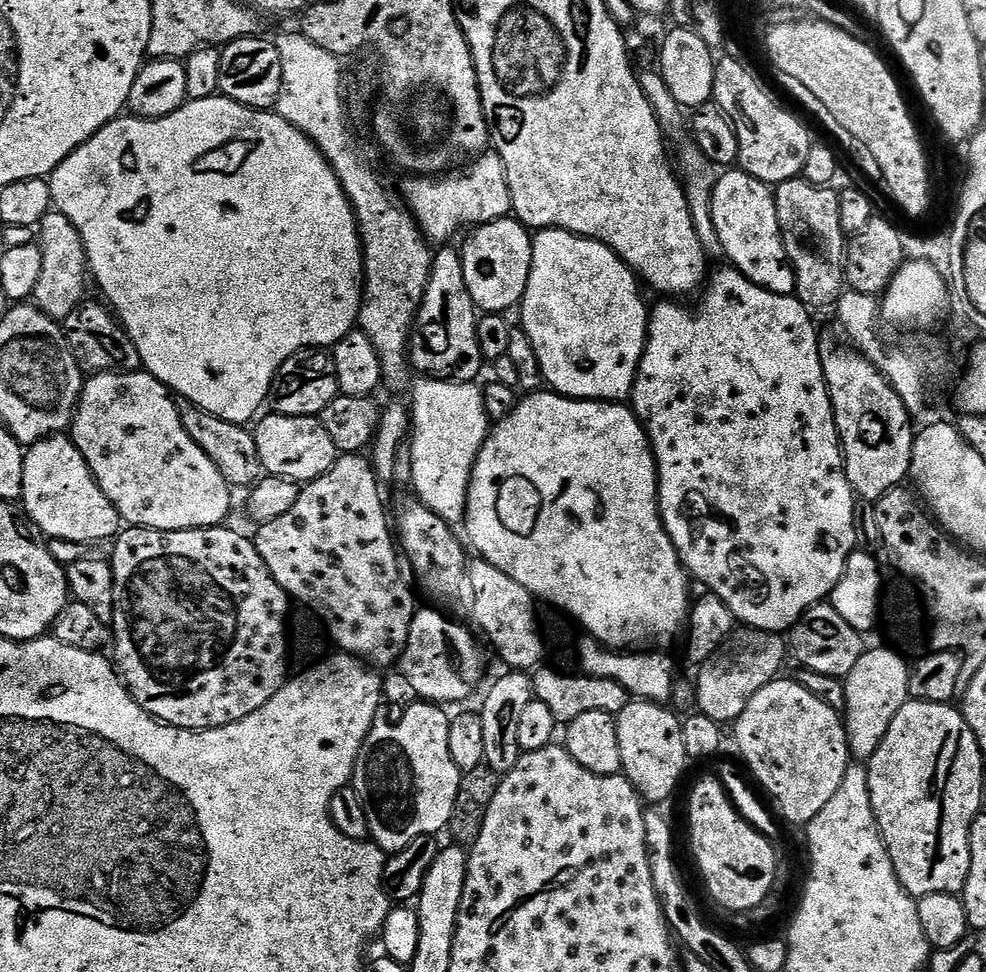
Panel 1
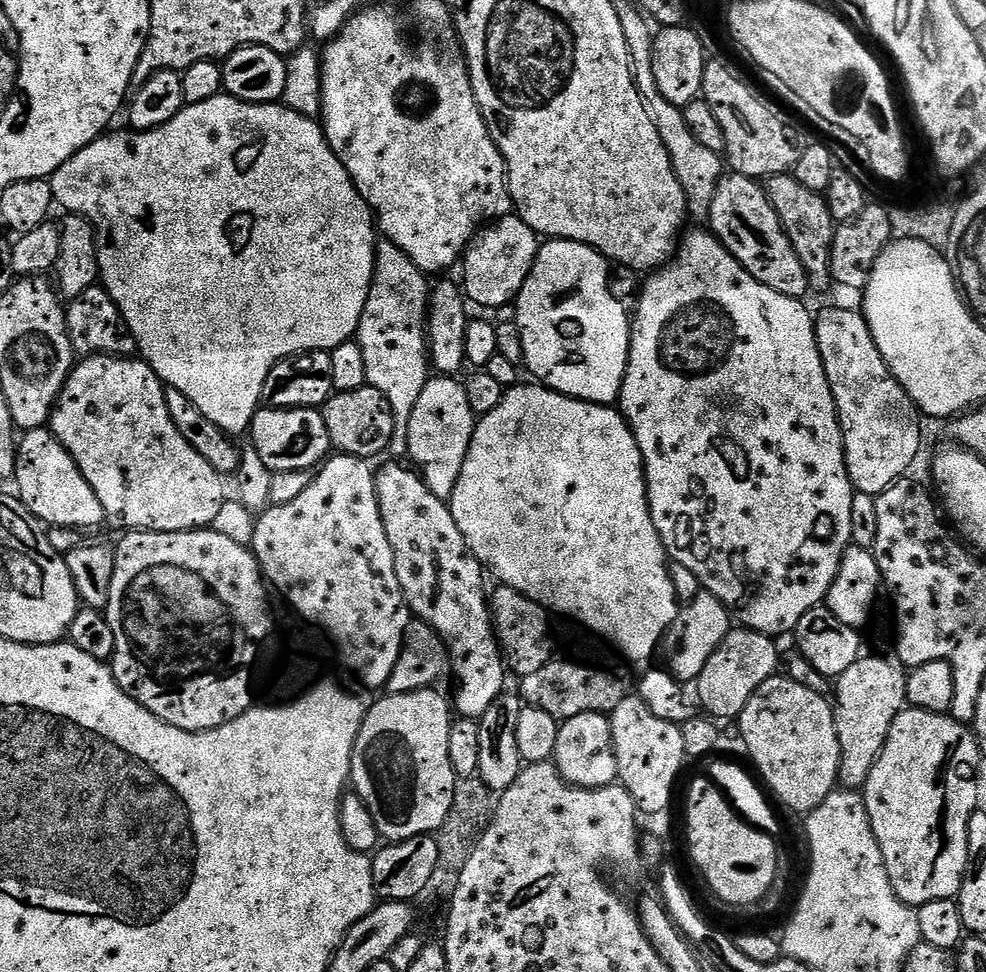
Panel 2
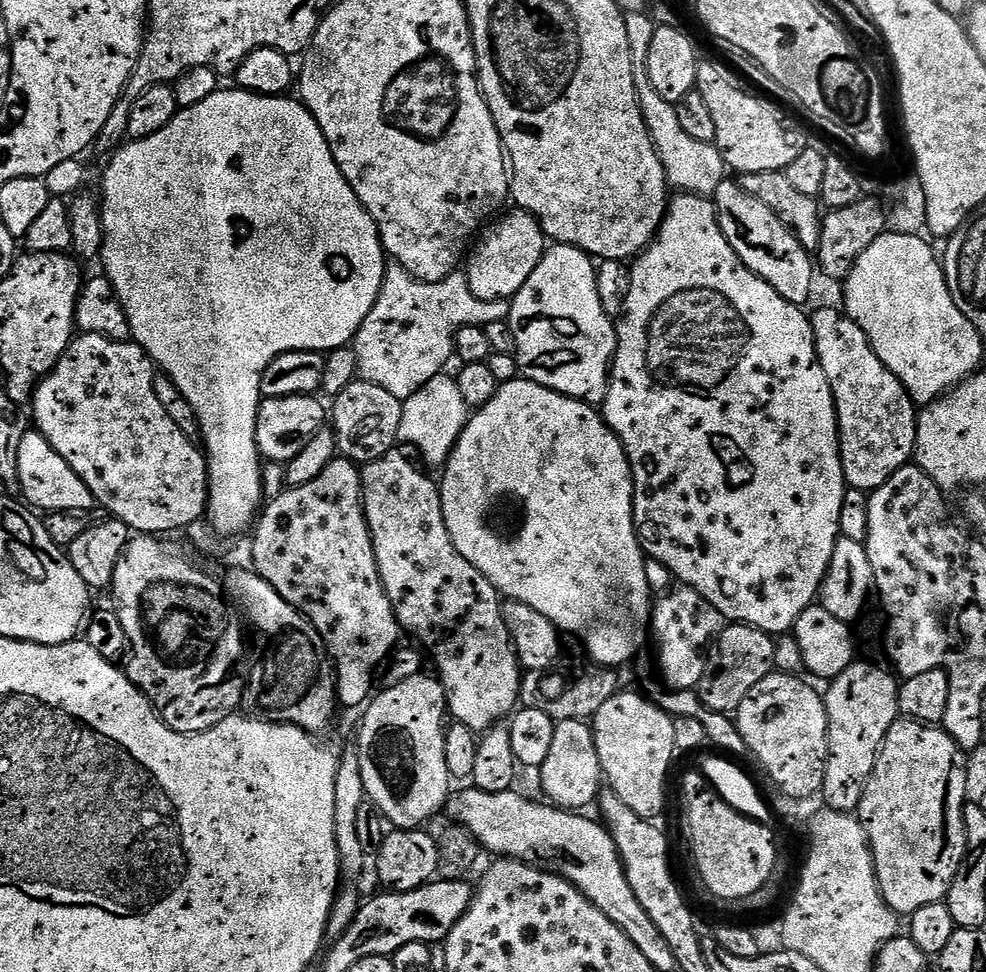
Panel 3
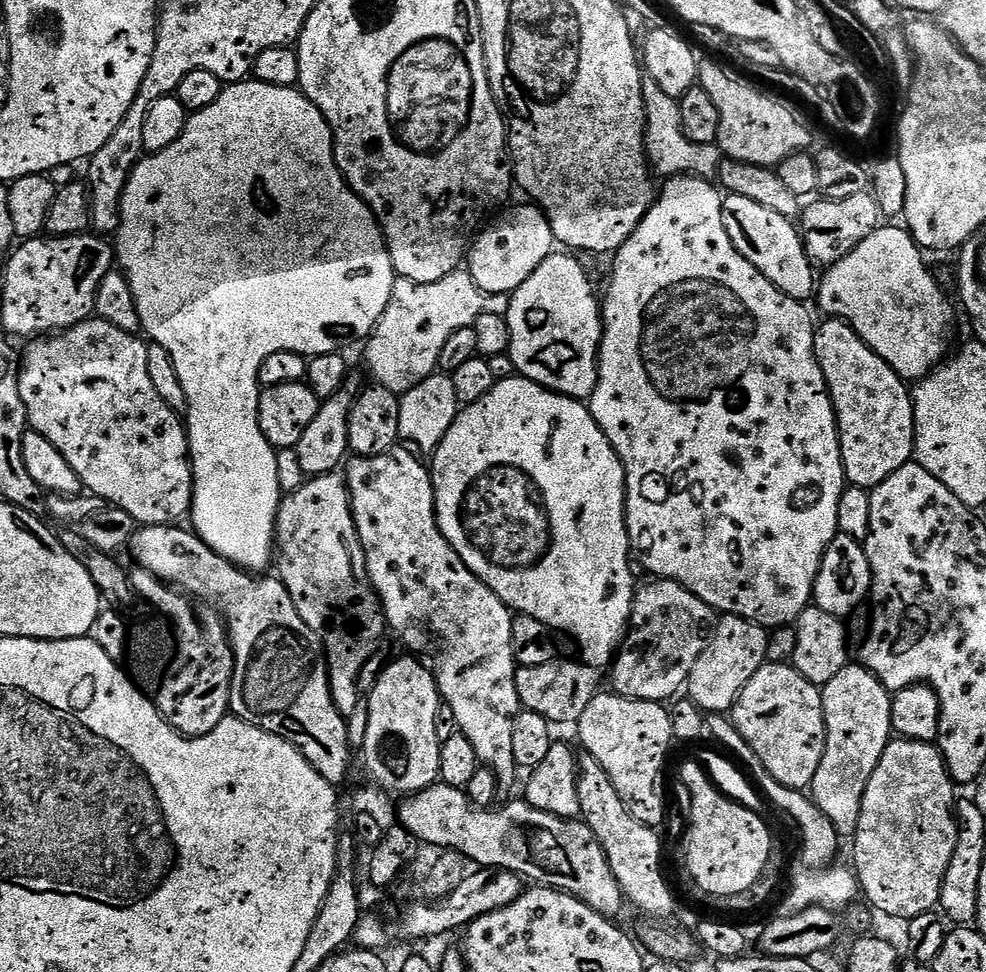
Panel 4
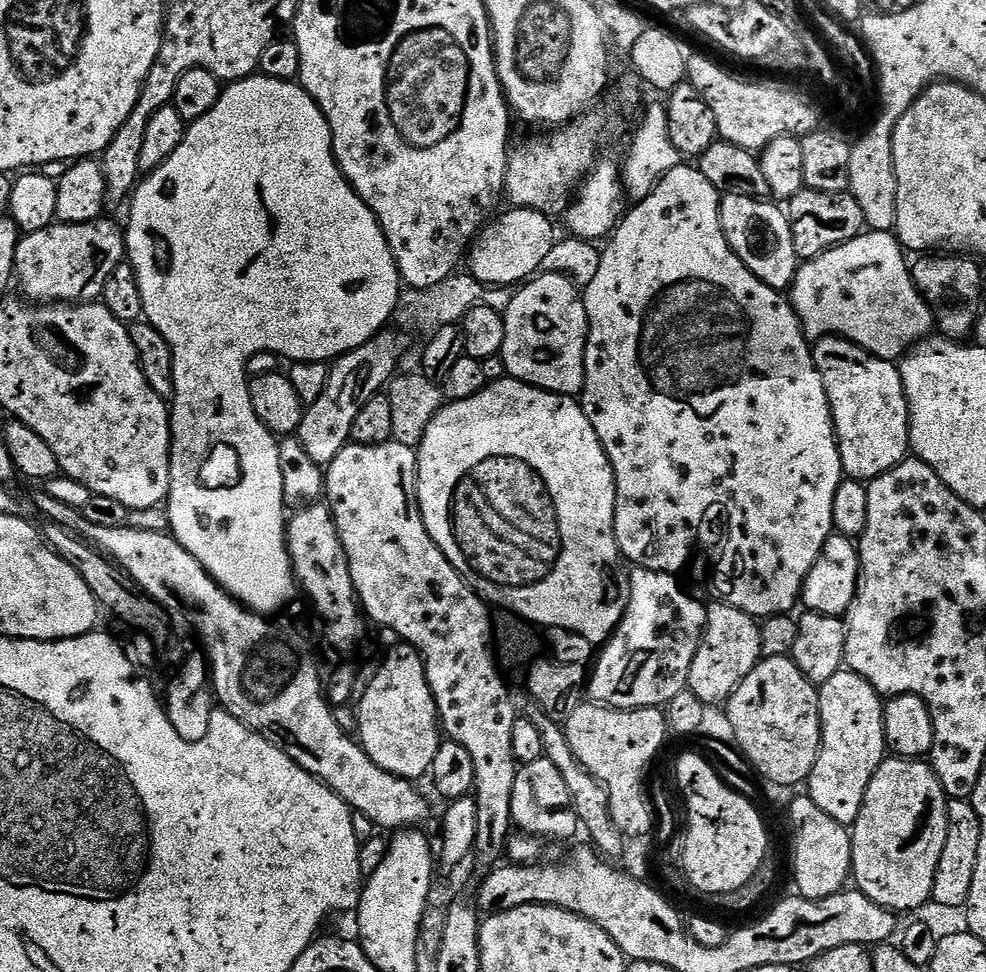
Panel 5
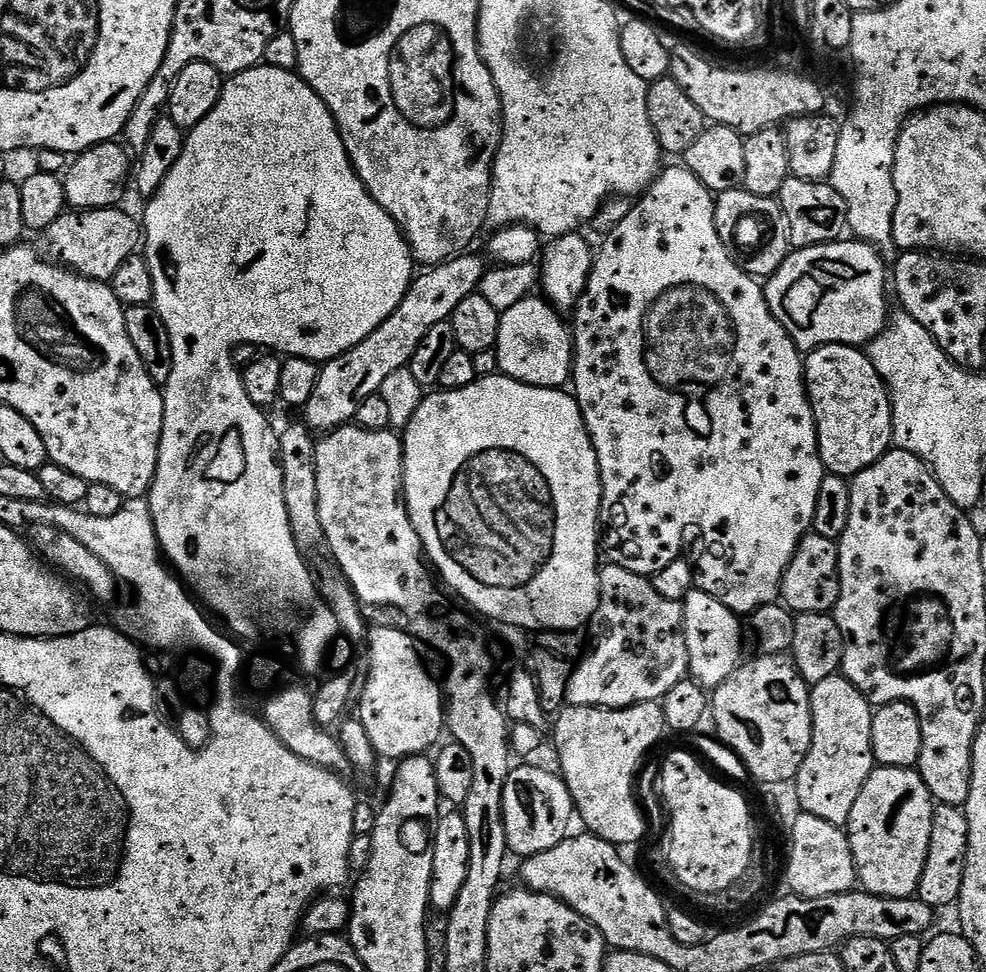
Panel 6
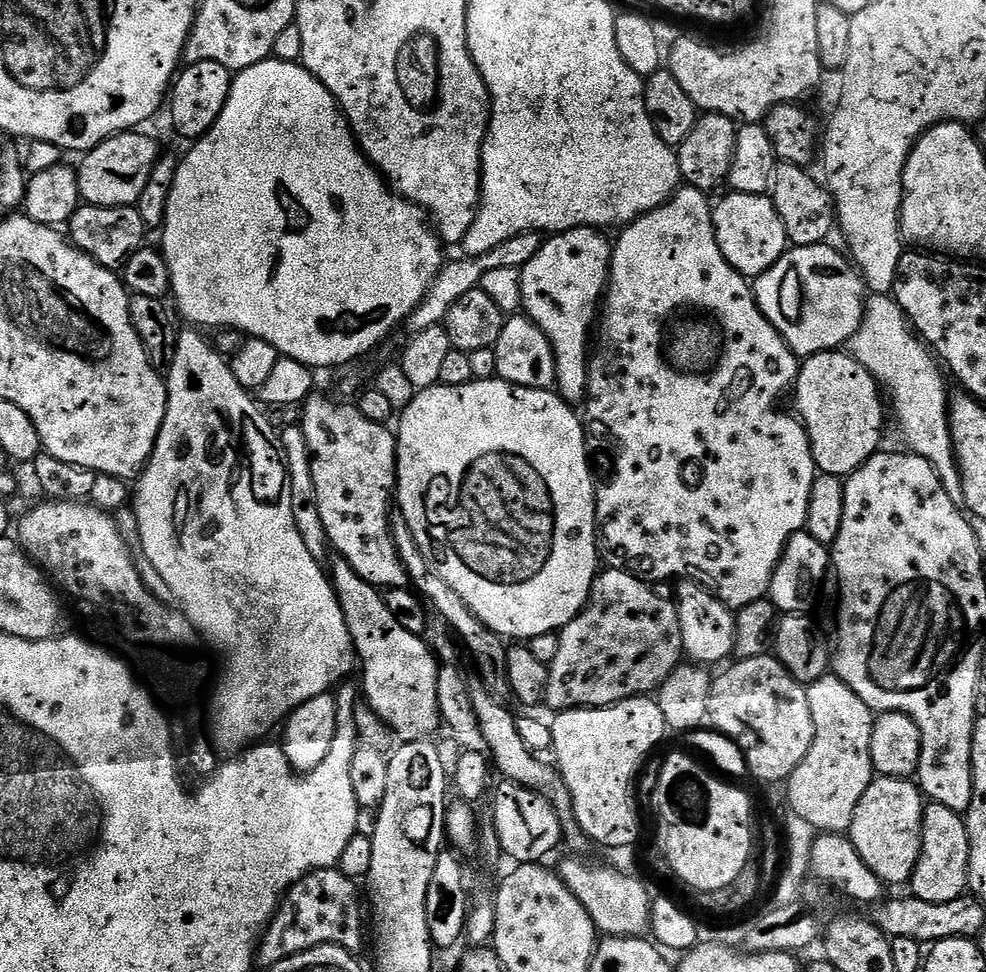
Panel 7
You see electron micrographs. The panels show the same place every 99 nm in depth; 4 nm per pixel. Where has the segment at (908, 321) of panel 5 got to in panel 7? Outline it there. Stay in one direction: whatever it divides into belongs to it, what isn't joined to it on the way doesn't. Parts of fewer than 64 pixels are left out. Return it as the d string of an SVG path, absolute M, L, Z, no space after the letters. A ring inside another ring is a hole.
M827 243L811 244L805 248L789 247L770 270L755 277L756 304L762 314L778 330L797 358L807 358L819 352L830 352L847 345L864 317L866 281L859 268L843 251L835 252Z

